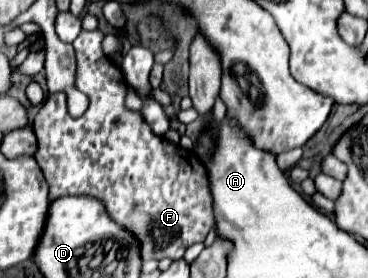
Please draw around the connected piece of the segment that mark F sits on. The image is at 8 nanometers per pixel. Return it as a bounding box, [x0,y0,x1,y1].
[33,30,213,260]

